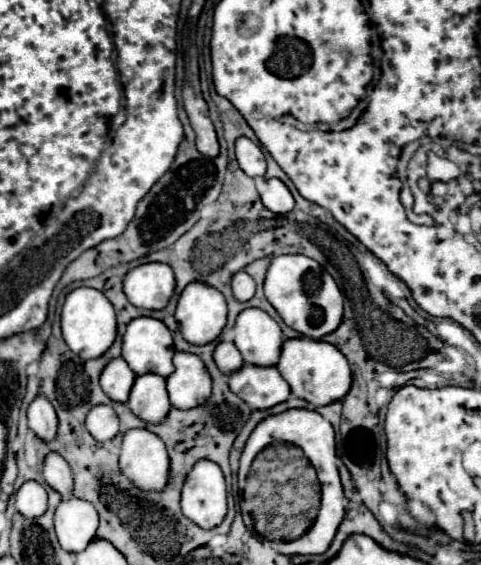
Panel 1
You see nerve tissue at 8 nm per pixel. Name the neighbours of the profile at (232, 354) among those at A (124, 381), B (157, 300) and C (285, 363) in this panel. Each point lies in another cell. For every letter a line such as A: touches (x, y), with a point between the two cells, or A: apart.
A: apart
B: apart
C: apart

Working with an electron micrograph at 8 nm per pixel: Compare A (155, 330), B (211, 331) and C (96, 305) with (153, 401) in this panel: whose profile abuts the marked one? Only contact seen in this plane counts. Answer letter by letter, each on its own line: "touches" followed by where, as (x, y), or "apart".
A: touches (153, 373)
B: apart
C: apart

